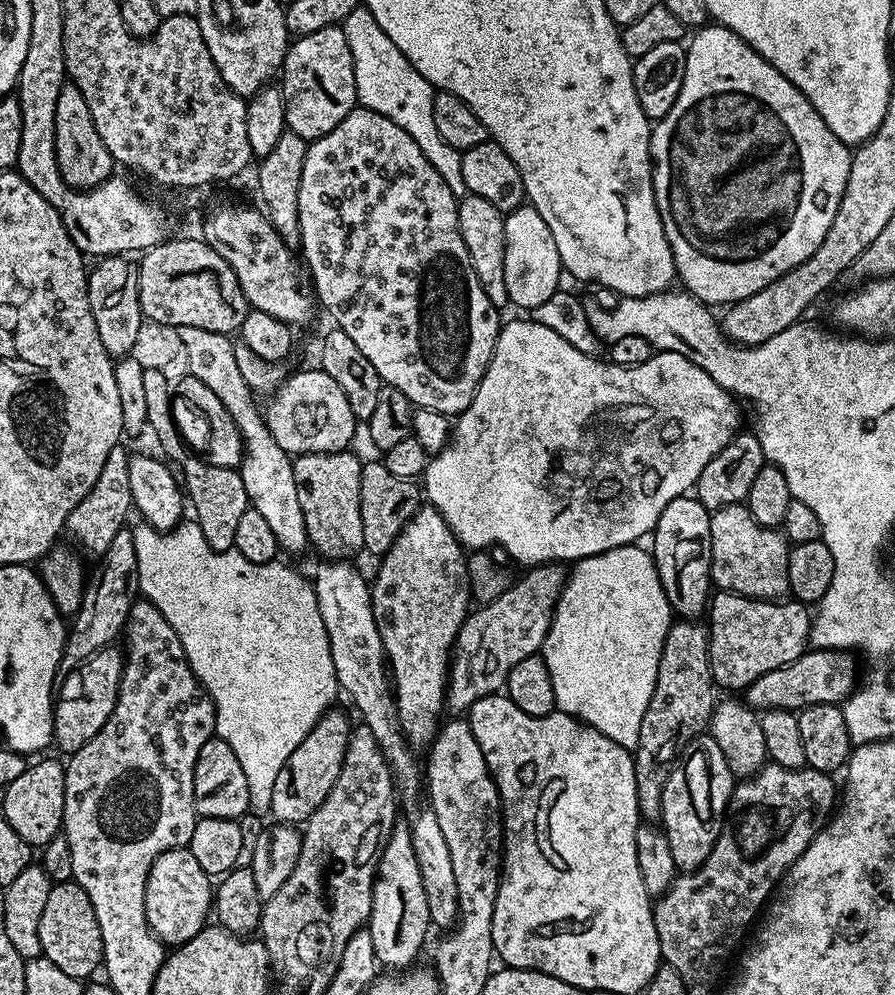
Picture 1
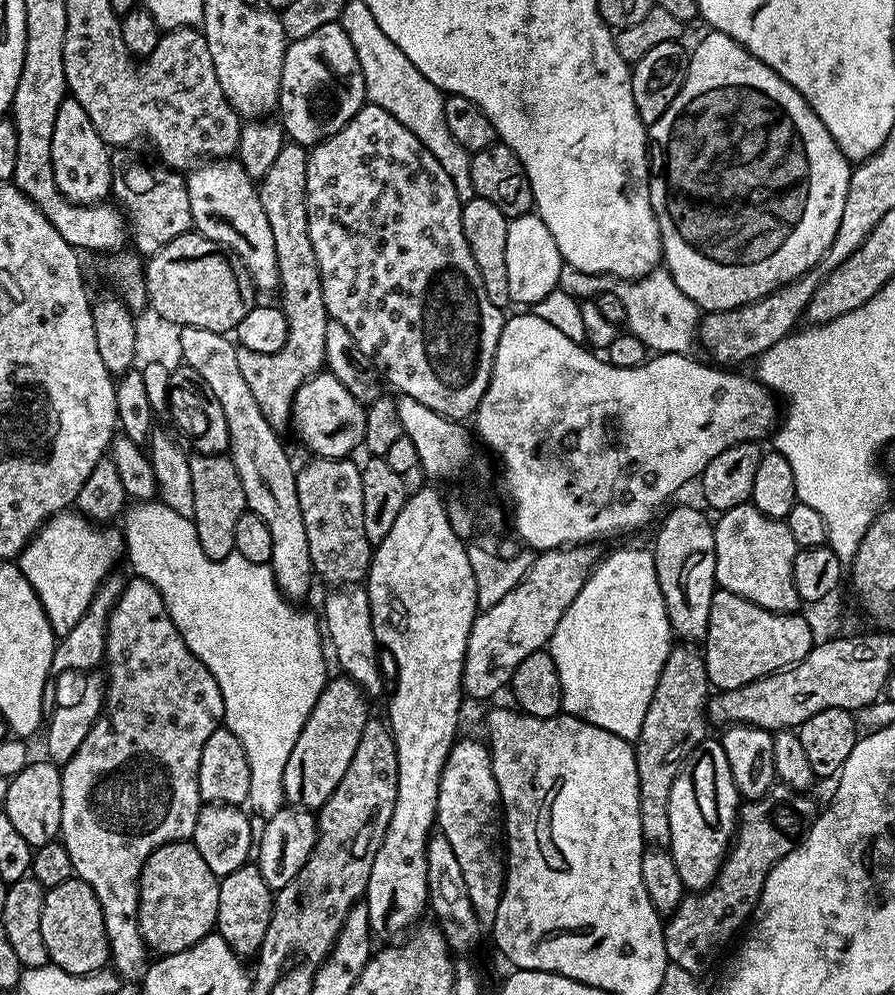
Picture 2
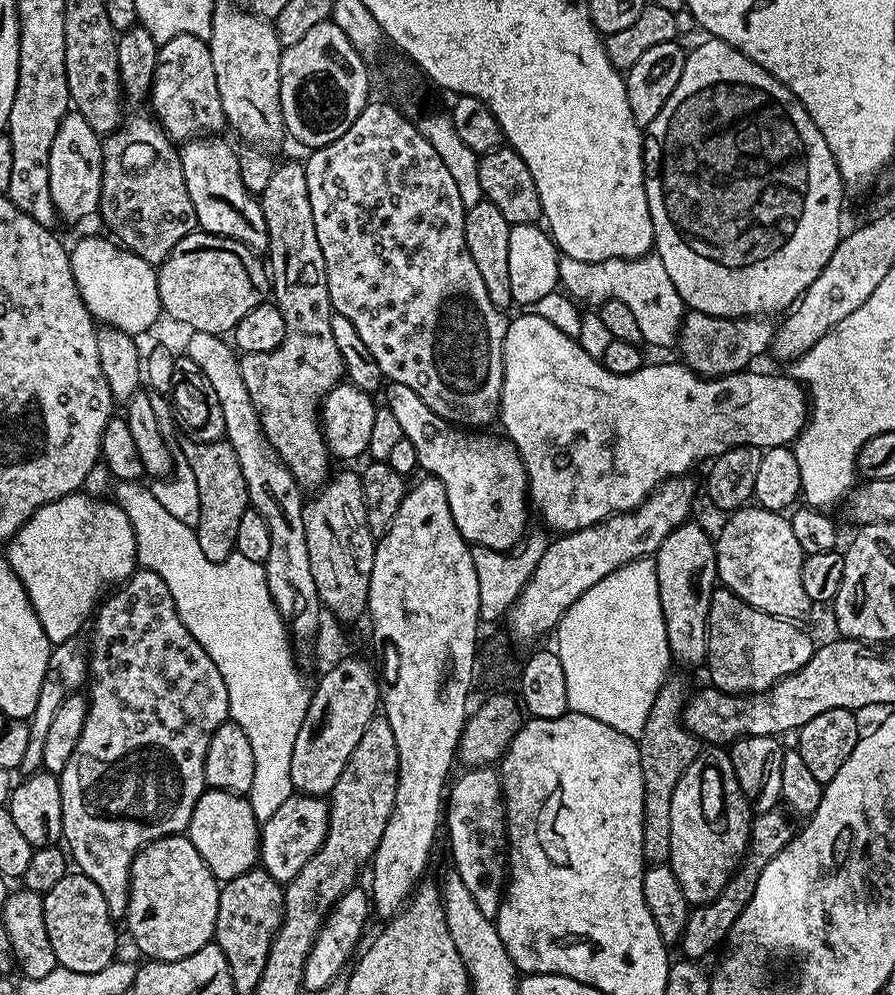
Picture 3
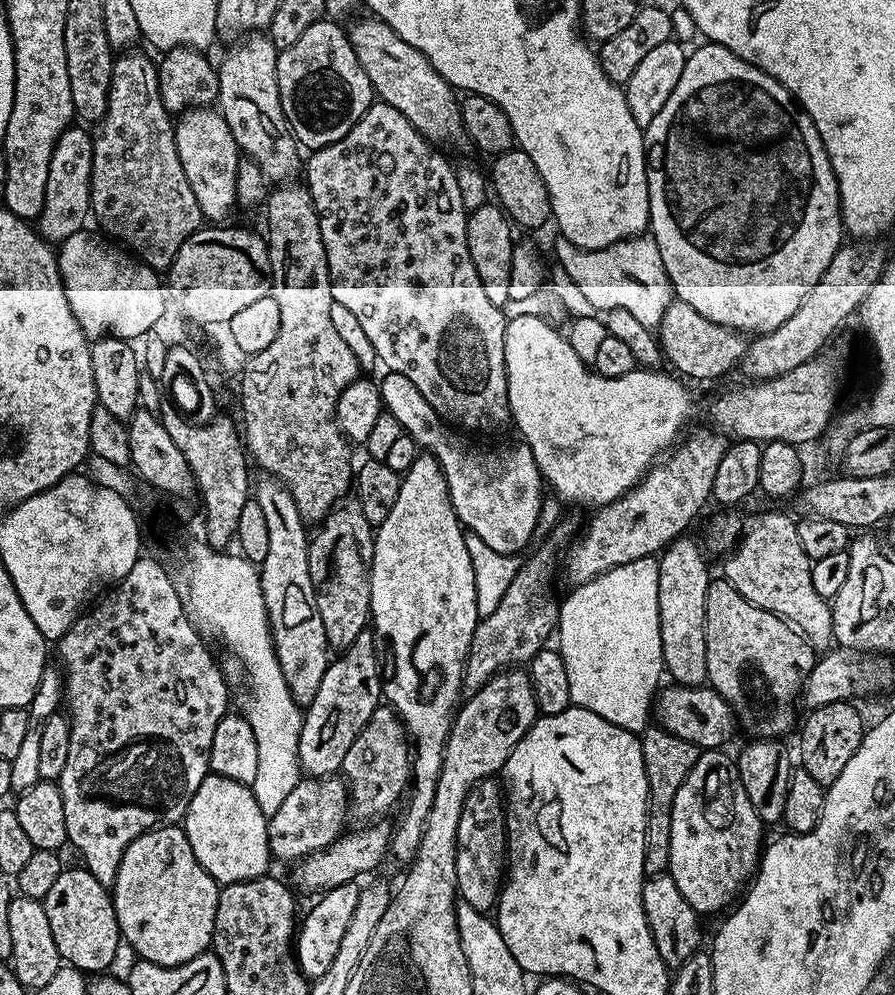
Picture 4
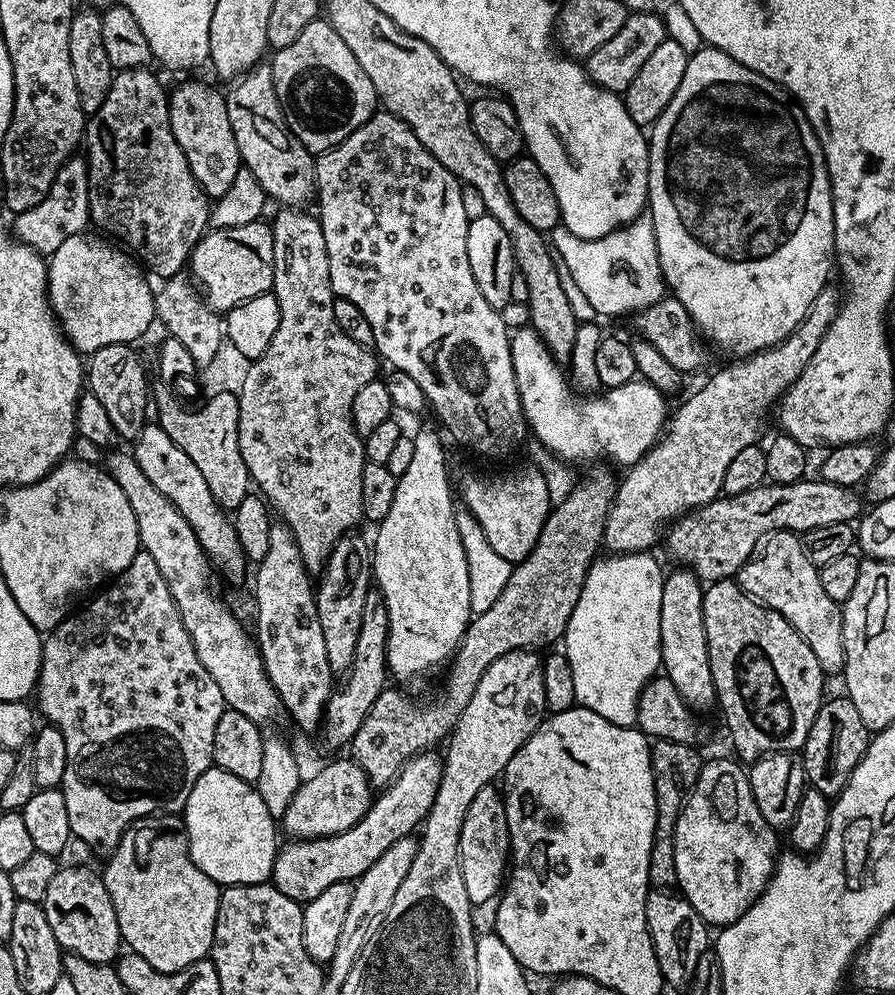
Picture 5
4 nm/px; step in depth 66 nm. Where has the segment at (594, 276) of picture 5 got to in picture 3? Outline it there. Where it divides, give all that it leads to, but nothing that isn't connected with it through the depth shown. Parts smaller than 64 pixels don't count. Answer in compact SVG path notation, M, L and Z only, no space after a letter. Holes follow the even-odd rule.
M649 254L639 256L636 260L582 262L561 255L560 284L568 287L568 292L574 299L585 300L588 306L602 305L608 299L621 299L630 306L631 313L637 318L645 345L653 344L656 348L664 348L667 344L677 343L686 305L674 282L670 282L670 274L666 274L666 266L662 266L659 256Z

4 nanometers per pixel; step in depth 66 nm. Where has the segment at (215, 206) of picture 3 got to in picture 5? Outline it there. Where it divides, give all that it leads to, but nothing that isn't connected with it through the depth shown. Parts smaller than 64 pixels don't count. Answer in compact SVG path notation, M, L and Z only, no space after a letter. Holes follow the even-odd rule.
M180 84L171 89L168 102L168 121L172 124L174 138L201 188L209 197L226 194L240 172L242 161L236 139L228 118L228 105L208 84Z

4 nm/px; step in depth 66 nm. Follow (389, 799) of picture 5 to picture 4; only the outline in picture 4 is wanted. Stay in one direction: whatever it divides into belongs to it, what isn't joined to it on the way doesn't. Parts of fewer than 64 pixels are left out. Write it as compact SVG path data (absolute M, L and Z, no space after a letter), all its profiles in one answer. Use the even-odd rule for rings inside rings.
M380 818L367 826L360 826L357 832L347 831L341 834L329 848L324 848L320 852L311 852L304 859L295 861L292 872L291 883L297 889L304 892L316 892L323 894L329 888L342 886L359 881L359 876L364 876L367 872L372 872L384 860L384 855L389 855L392 847L392 833L394 831L391 823L387 824L387 819Z

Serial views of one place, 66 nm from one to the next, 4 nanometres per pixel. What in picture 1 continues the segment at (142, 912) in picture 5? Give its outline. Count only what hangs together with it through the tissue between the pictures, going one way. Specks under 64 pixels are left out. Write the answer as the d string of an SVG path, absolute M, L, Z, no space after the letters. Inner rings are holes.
M191 847L166 850L150 866L150 874L146 878L146 920L153 934L166 946L179 946L190 942L206 927L207 918L214 908L213 877L198 866L198 858L194 858Z

